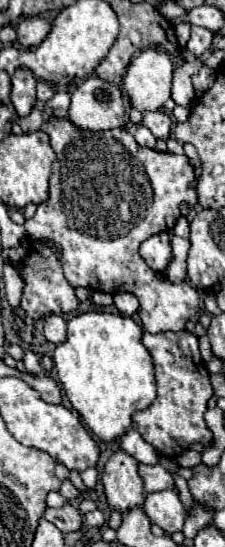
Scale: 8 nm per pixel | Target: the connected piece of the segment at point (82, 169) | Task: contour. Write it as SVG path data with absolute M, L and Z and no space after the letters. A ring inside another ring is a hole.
M52 116L48 120L46 132L50 136L50 144L56 152L56 160L52 164L50 176L50 196L46 202L38 204L32 220L26 220L26 230L32 240L48 240L54 242L60 250L60 262L64 268L64 276L70 286L86 286L94 292L130 292L138 298L140 308L138 316L142 320L142 328L150 334L160 332L180 332L186 322L200 308L200 294L190 282L170 282L166 274L154 272L142 256L138 256L140 244L156 232L170 230L170 224L176 224L180 216L180 202L188 202L194 206L198 202L196 192L188 190L188 184L194 178L194 168L188 158L158 152L152 148L142 148L136 144L134 136L124 128L114 128L106 132L82 132L68 118Z

